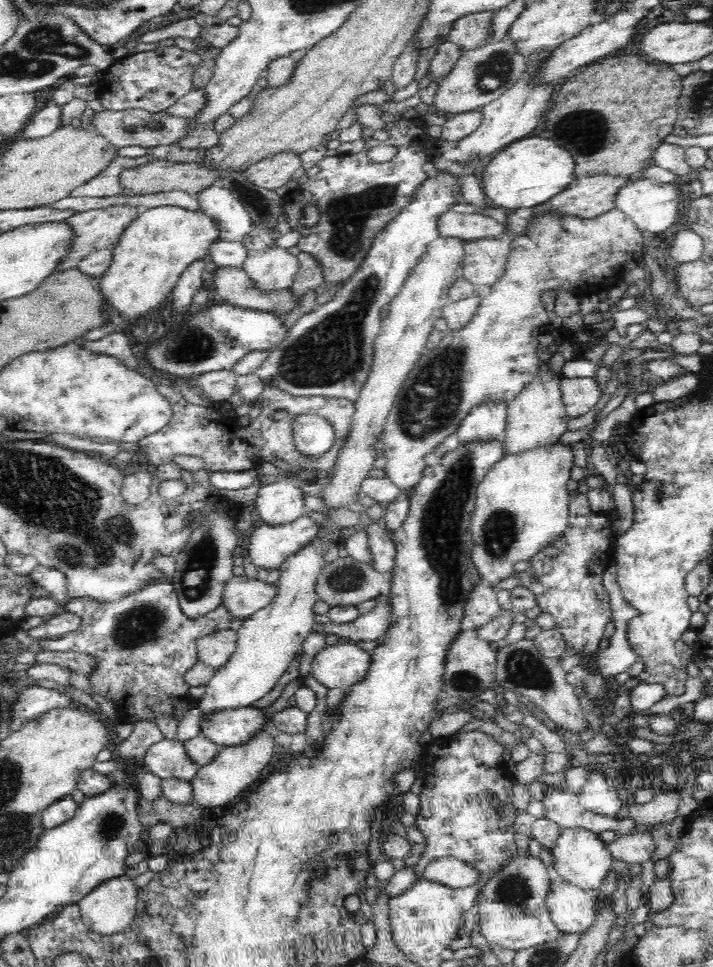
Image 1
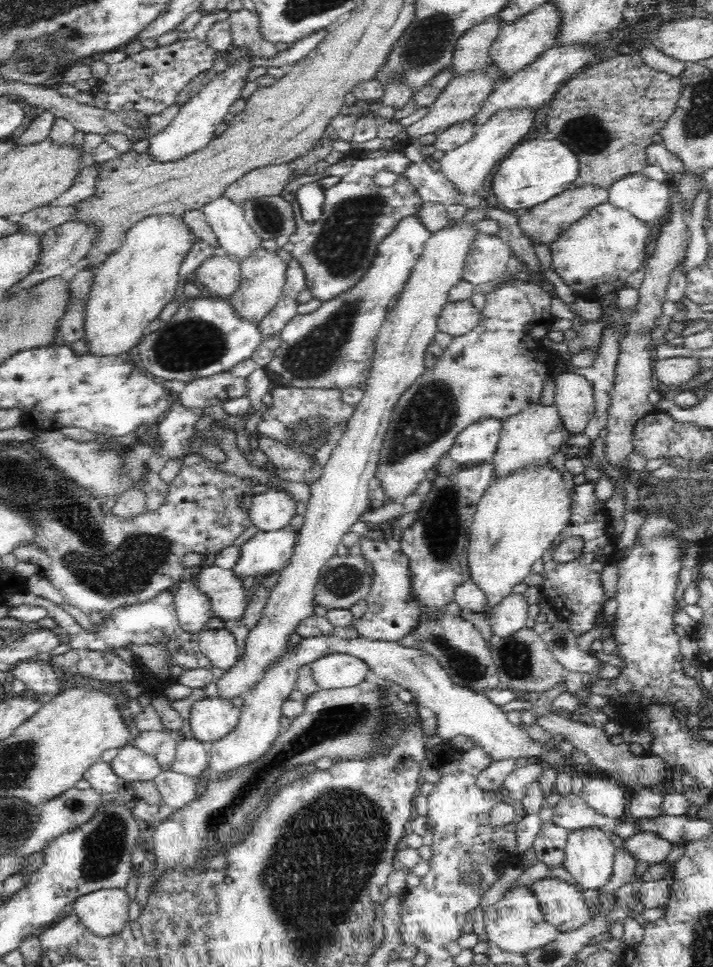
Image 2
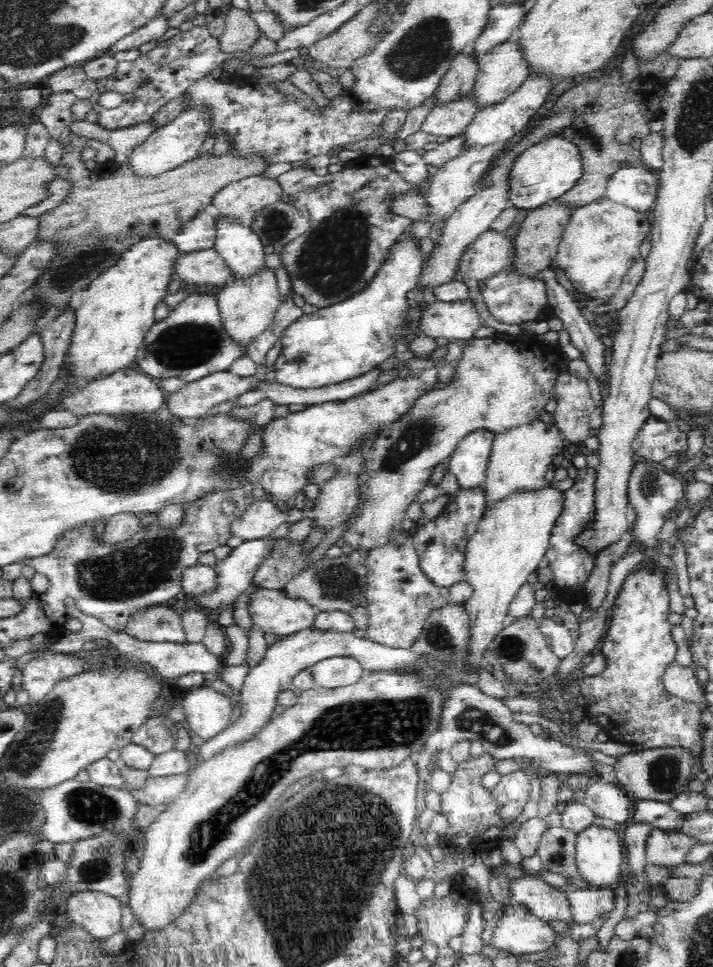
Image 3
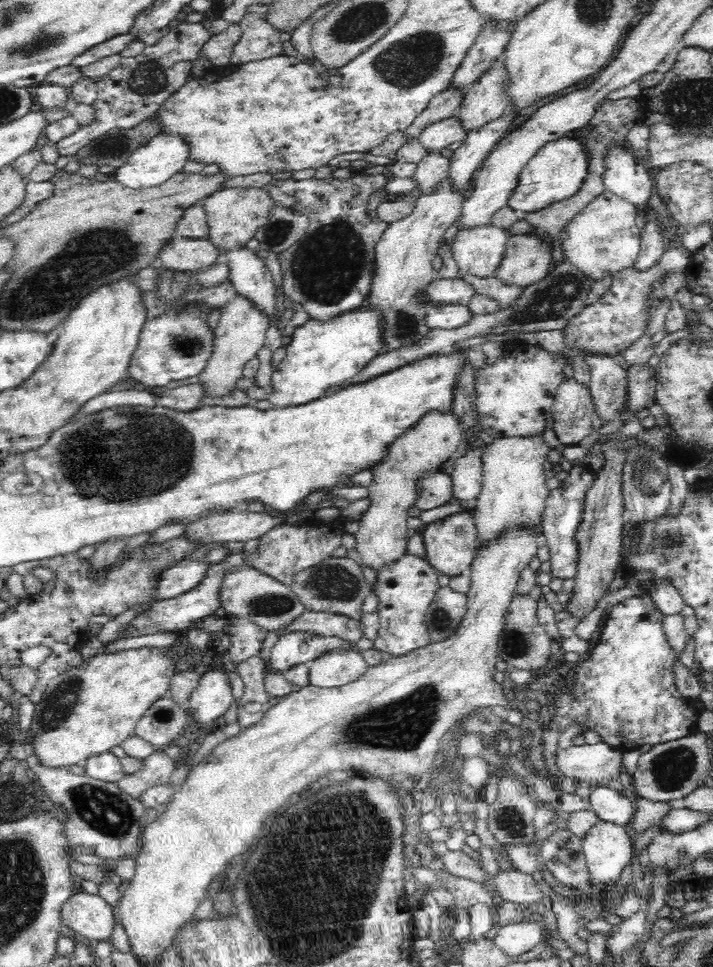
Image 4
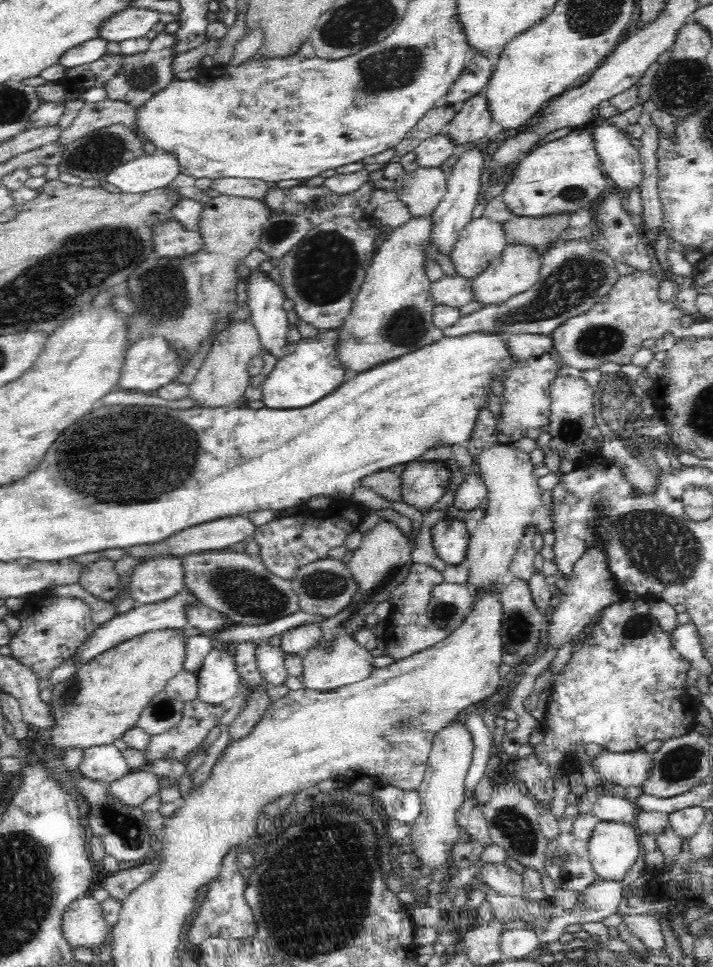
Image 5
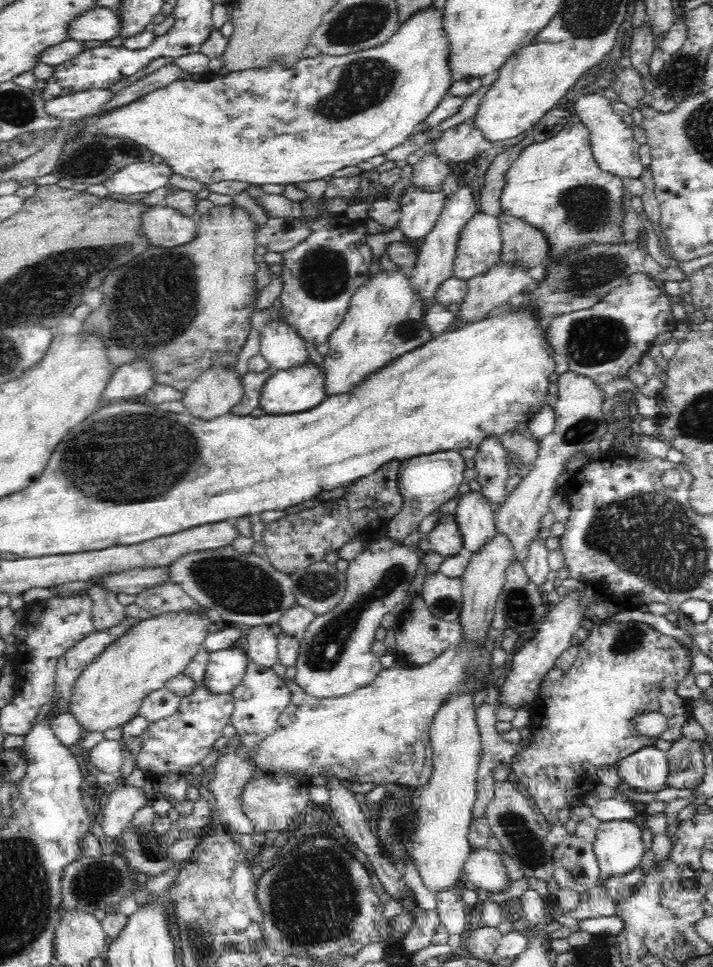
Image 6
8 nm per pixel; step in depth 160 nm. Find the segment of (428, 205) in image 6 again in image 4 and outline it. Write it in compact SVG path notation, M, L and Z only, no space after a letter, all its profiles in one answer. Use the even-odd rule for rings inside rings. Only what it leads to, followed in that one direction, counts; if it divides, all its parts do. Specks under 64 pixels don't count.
M427 152L418 162L412 180L417 184L417 195L429 193L433 186L449 172L451 159L439 152Z

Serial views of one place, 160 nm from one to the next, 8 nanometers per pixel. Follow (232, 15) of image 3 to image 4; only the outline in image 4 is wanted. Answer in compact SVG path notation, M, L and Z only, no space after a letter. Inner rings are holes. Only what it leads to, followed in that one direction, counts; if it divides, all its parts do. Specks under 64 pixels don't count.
M234 22L229 24L224 32L212 35L203 52L215 68L226 69L230 65L231 55L236 44L242 39L242 27Z

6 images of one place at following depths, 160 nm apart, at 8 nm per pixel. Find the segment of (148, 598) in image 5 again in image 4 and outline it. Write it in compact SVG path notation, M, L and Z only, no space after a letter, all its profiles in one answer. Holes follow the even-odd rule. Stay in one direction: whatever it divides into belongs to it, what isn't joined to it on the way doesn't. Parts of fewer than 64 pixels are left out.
M183 560L178 562L176 566L172 566L172 569L162 574L157 600L175 598L194 590L206 578L207 567L206 561Z

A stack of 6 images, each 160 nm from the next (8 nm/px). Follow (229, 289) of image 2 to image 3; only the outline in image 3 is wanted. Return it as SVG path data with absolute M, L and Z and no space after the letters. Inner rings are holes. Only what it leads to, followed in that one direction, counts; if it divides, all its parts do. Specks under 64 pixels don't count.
M214 247L180 256L176 262L176 279L200 286L224 288L234 278L232 269L226 264Z

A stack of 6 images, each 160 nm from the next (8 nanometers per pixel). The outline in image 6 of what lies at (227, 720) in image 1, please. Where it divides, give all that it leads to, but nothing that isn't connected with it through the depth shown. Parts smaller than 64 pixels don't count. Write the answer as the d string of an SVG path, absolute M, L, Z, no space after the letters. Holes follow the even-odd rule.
M240 645L211 652L203 680L207 692L216 697L230 695L240 684L248 661L246 650Z

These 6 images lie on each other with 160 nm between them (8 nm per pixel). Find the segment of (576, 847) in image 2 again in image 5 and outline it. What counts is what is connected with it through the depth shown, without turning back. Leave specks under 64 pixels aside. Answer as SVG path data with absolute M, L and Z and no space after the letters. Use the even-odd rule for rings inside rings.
M600 821L587 844L598 879L621 881L642 852L636 832L623 822Z

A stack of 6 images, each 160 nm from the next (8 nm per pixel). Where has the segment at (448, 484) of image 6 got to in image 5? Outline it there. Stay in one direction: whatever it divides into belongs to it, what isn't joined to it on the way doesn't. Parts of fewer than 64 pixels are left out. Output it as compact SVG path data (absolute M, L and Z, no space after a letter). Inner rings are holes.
M414 461L405 464L405 468L400 476L402 482L402 501L413 506L420 512L432 508L438 503L442 496L446 494L444 486L448 484L450 470L445 466L445 462L419 462Z

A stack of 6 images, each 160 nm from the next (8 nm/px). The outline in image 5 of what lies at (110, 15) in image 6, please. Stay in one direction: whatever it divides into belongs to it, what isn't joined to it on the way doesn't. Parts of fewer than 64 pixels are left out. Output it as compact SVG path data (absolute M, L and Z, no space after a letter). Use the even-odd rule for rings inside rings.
M130 8L104 24L101 38L108 42L125 42L145 38L160 22L160 12L152 8Z

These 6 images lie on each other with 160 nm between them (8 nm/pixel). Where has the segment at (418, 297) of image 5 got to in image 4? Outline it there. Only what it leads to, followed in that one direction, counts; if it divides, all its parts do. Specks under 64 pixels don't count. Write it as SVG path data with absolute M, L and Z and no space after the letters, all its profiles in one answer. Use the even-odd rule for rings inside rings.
M446 175L429 193L418 195L414 212L402 220L391 222L376 244L375 278L372 280L370 296L364 302L374 303L386 317L386 351L415 343L429 331L425 325L425 310L430 303L419 301L418 294L426 294L429 282L436 278L437 272L432 268L432 260L435 259L442 235L457 219L466 199L466 191L456 189L451 175Z

